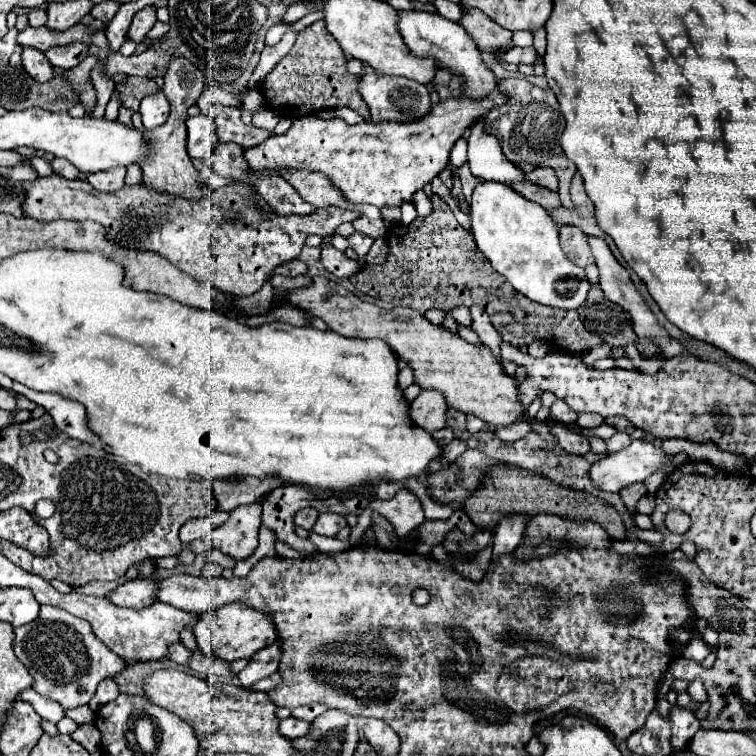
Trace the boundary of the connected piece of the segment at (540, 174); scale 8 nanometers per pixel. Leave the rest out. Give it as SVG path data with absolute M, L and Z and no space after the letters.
M539 167L539 169L533 169L531 173L527 173L527 179L535 185L543 185L547 189L553 189L557 191L557 185L559 185L559 179L555 175L555 171L551 171L549 167Z

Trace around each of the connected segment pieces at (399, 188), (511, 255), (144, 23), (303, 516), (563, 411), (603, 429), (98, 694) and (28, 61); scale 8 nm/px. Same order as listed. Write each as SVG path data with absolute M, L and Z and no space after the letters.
M493 91L487 99L483 101L471 101L471 99L451 99L439 105L433 105L431 111L415 123L361 123L361 125L349 125L343 119L335 117L331 121L325 121L317 115L305 115L293 121L291 129L283 135L271 135L265 143L245 149L243 157L247 167L253 173L263 173L263 171L271 171L271 173L279 173L281 169L309 169L309 171L323 171L331 183L335 183L335 187L339 187L339 191L343 191L345 199L351 199L351 203L359 205L359 203L369 203L375 205L379 209L383 207L399 207L401 201L411 201L413 193L423 189L425 183L429 183L435 175L439 175L447 163L449 163L449 151L455 145L455 141L463 135L463 131L473 125L479 115L485 117L493 107L499 107L501 103L505 103L505 95L501 95L499 91Z
M481 181L471 195L469 219L479 251L489 259L493 269L513 285L515 291L523 293L531 301L563 311L577 309L587 299L589 281L585 271L571 263L561 251L557 235L559 229L543 207L523 199L523 195L505 183Z
M153 5L137 11L133 17L131 29L129 29L129 39L133 39L135 43L143 41L145 35L149 33L149 29L155 25L155 21L157 21L157 9Z
M303 509L303 511L297 511L297 513L295 513L295 525L299 525L299 527L311 531L311 527L313 527L315 521L317 521L317 515L319 515L319 513L317 513L315 509Z
M557 399L551 405L551 417L561 421L561 423L575 423L577 421L577 413L563 399Z
M603 423L601 427L597 427L597 429L583 429L581 431L585 437L589 437L589 435L599 435L599 437L603 437L605 441L607 439L611 439L615 433L617 433L617 429L613 427L613 425L607 425L607 423Z
M113 677L103 679L103 681L99 683L99 687L97 687L93 699L89 701L91 711L97 711L101 705L109 703L111 699L117 699L117 695L119 695L119 685L117 685L117 681L113 681Z
M21 47L21 59L25 71L35 81L47 81L53 77L53 67L45 61L45 55L41 51L35 51L35 47Z

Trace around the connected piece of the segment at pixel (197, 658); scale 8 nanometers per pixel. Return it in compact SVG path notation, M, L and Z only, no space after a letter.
M193 653L193 657L189 663L189 667L197 674L207 675L210 671L212 662L209 658L201 653Z

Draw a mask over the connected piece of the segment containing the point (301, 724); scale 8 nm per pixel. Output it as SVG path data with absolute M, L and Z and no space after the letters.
M287 717L279 725L279 733L285 735L285 737L289 737L289 739L303 737L303 735L307 735L307 731L311 731L311 723L295 719L295 717Z

